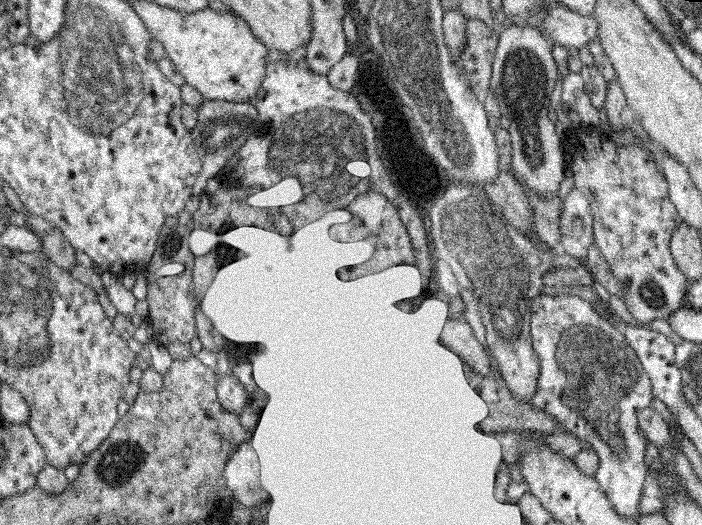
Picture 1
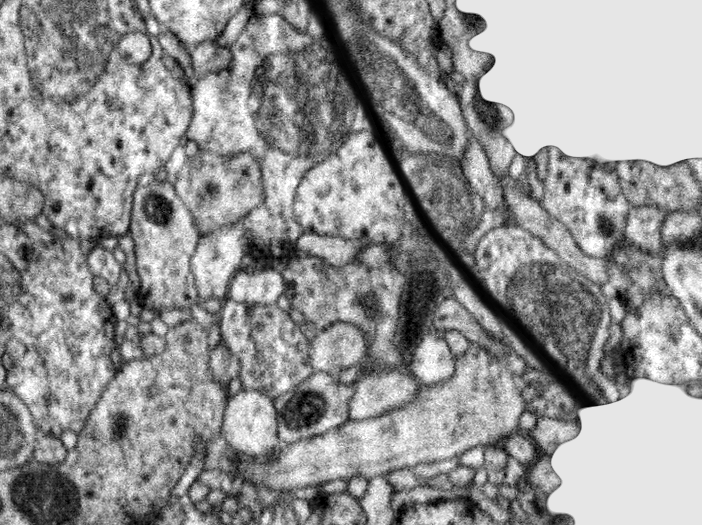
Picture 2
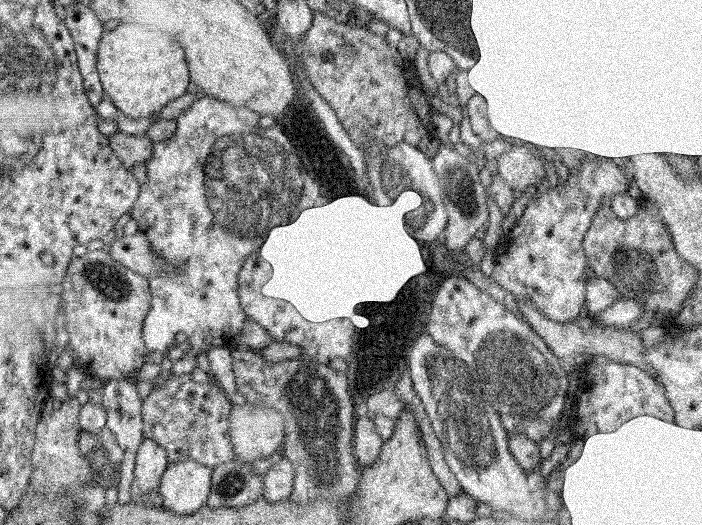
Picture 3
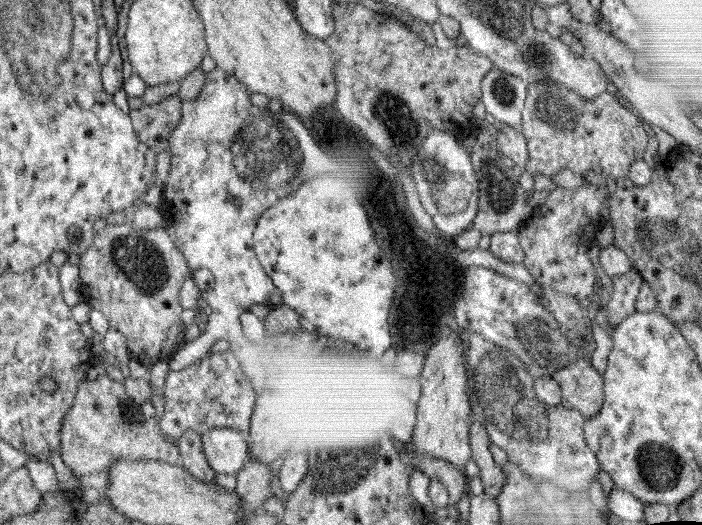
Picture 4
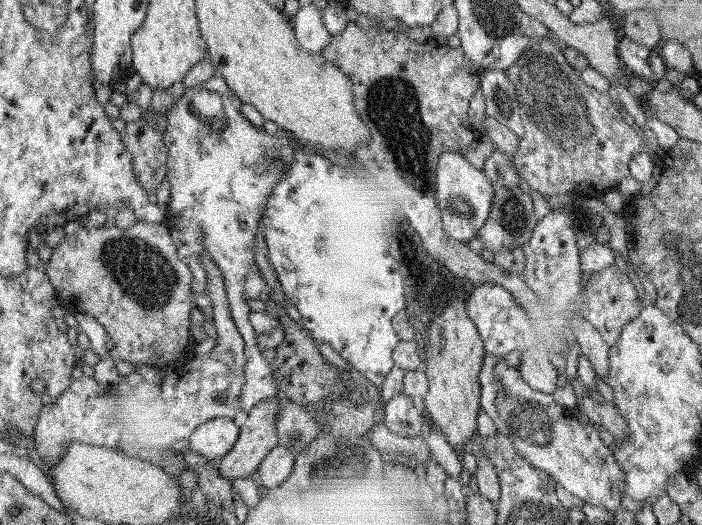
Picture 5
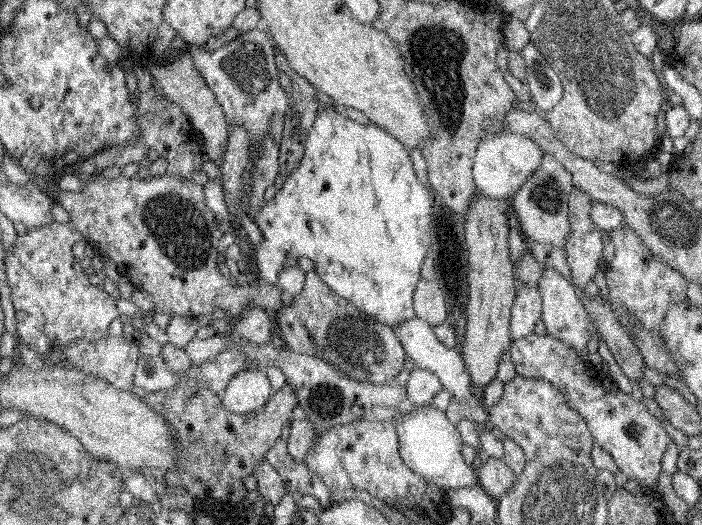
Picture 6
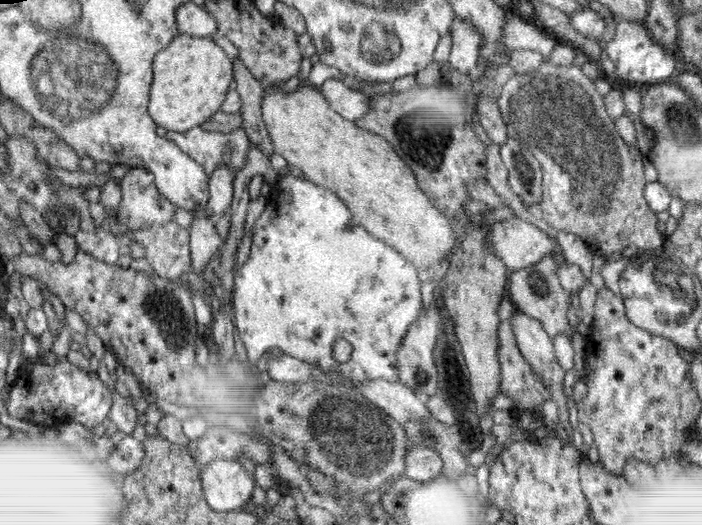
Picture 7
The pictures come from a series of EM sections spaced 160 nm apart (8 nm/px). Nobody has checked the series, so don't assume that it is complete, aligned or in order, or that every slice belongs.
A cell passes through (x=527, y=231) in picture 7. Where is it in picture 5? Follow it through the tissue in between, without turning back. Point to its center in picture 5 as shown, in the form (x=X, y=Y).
(x=464, y=194)

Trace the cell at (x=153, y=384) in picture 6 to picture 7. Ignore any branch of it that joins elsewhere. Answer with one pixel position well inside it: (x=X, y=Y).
(x=129, y=454)

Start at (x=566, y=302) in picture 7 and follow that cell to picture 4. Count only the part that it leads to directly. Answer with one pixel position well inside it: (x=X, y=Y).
(x=502, y=209)

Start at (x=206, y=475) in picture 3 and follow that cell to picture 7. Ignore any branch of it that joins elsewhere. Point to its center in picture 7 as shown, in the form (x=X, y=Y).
(x=226, y=485)

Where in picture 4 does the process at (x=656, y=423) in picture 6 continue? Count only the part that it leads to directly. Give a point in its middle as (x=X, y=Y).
(x=548, y=442)

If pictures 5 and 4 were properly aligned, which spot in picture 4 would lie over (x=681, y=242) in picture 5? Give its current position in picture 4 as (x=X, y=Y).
(x=678, y=245)

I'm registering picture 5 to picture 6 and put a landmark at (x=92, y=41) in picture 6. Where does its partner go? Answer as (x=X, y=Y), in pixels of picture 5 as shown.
(x=65, y=81)

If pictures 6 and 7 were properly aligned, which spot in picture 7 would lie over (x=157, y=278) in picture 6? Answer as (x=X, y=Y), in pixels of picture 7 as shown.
(x=148, y=366)

